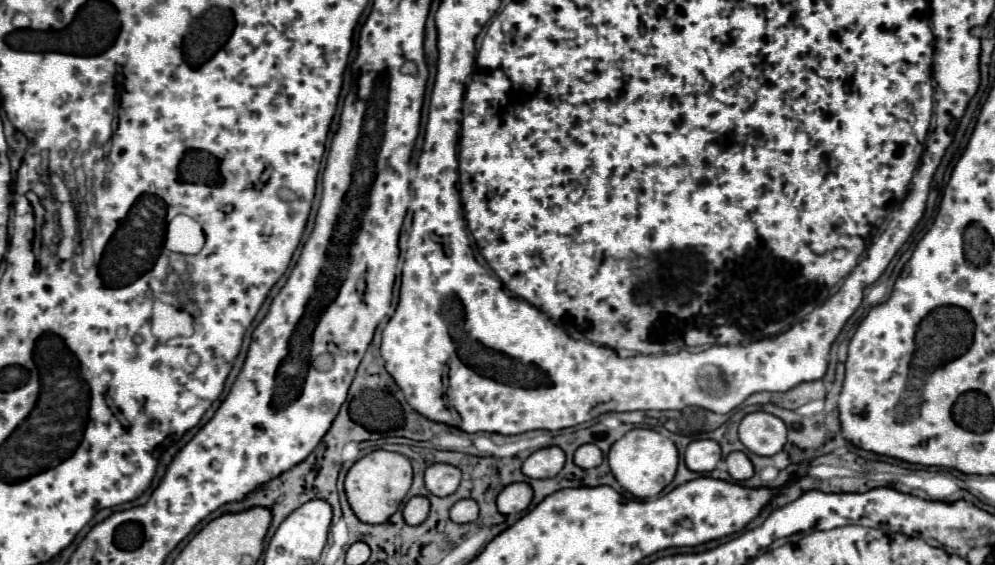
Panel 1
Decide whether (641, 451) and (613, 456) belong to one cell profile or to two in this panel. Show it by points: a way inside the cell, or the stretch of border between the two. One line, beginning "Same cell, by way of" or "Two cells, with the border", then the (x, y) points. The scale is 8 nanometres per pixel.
Same cell, by way of (632, 467)

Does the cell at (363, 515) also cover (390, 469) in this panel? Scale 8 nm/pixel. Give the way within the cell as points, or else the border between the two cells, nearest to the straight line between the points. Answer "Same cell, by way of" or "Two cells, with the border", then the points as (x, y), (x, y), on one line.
Same cell, by way of (372, 492)

